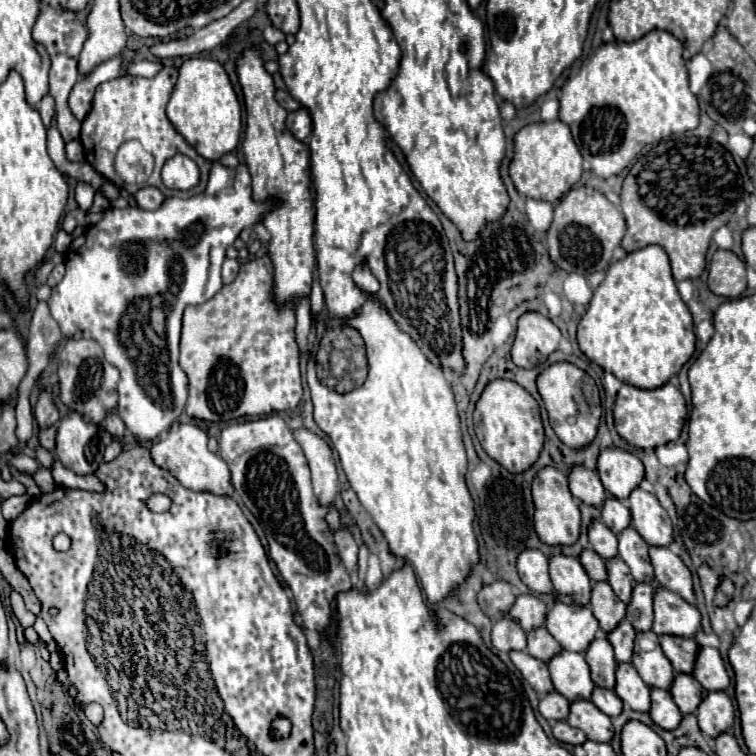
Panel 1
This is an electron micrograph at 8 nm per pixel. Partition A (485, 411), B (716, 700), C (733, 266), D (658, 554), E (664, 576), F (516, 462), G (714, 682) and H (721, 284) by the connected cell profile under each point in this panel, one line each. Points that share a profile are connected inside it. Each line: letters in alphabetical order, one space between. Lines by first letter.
A F
B
C H
D E
G

